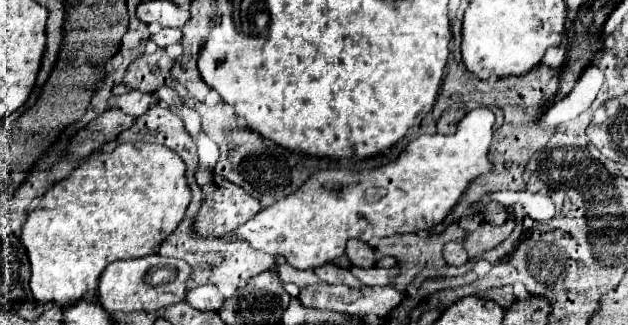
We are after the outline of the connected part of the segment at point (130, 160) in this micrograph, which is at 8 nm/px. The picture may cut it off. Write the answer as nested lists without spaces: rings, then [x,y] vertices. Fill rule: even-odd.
[[[121,143],[111,153],[93,153],[71,171],[63,181],[47,187],[39,197],[39,205],[27,213],[21,227],[21,241],[31,263],[31,293],[39,303],[53,301],[59,307],[93,297],[99,275],[107,263],[117,259],[145,257],[153,247],[163,243],[167,235],[181,223],[189,205],[191,191],[185,179],[185,163],[165,145],[157,143]]]

